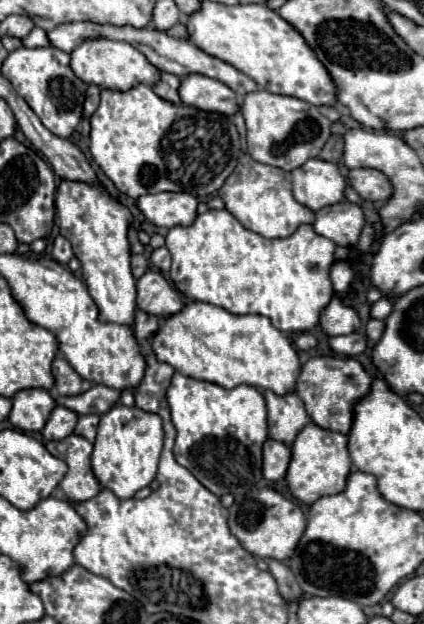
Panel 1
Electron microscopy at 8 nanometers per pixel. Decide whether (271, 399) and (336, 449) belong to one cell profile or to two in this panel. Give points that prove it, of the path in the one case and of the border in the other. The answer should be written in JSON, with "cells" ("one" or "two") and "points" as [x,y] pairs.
{"cells":"two","points":[[291,447],[298,433],[311,422]]}

